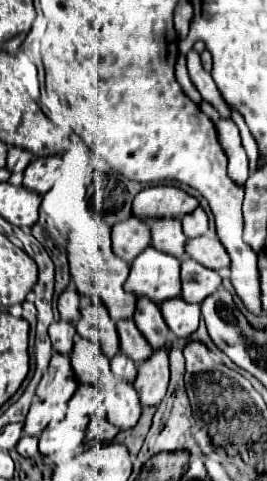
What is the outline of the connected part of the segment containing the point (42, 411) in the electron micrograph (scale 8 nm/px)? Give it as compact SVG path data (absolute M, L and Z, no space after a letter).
M35 399L33 407L29 409L29 415L27 415L25 423L23 423L23 429L25 429L27 435L39 435L47 427L49 421L51 421L49 407L45 403L41 403L39 399Z

